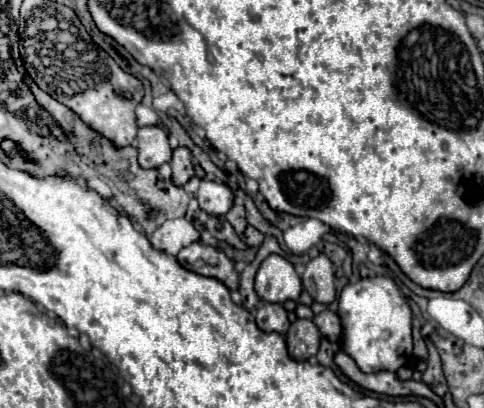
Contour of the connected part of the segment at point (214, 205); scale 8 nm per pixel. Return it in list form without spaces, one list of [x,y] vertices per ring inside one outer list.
[[[202,180],[198,192],[196,192],[196,200],[202,210],[206,210],[212,216],[222,216],[232,208],[234,202],[234,194],[232,190],[222,184],[222,182],[212,182],[212,180]]]

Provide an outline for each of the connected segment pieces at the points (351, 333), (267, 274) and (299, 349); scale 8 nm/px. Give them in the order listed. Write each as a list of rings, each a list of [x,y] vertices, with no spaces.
[[[376,276],[348,284],[338,300],[338,316],[342,322],[340,348],[356,360],[362,372],[396,372],[412,360],[412,312],[392,278]]]
[[[278,254],[268,256],[256,272],[256,292],[264,302],[298,300],[302,294],[302,280],[294,266]]]
[[[296,320],[286,334],[286,344],[294,360],[308,360],[318,352],[320,330],[312,320]]]

